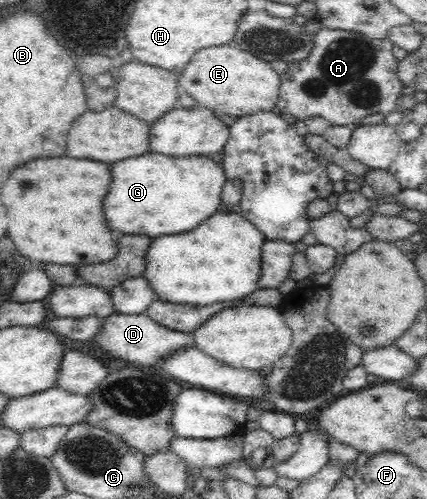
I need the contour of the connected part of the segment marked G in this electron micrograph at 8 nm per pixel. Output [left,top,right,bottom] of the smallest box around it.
[104,152,227,237]

